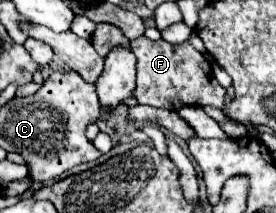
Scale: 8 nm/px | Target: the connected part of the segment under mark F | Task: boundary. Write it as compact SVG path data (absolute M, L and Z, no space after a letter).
M140 36L130 42L132 52L136 54L136 70L138 70L138 86L134 90L134 98L140 104L148 104L154 108L180 110L182 106L214 106L224 108L226 90L218 84L212 74L212 66L206 56L200 54L190 42L184 44L168 44L164 40L148 40Z

